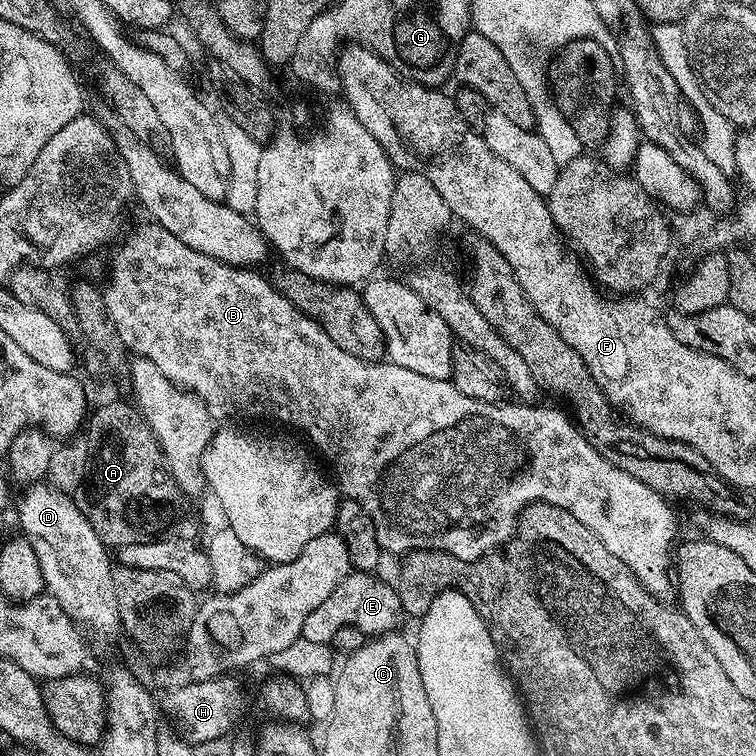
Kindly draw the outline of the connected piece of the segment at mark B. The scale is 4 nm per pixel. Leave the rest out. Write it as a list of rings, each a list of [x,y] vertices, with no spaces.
[[[148,222],[145,228],[140,228],[125,238],[124,245],[112,256],[112,265],[108,268],[108,285],[103,285],[102,291],[106,314],[110,314],[110,322],[114,330],[118,330],[118,338],[122,338],[129,353],[150,358],[150,362],[154,362],[154,366],[158,366],[158,370],[162,370],[162,374],[170,378],[170,382],[195,394],[206,406],[213,421],[224,422],[220,420],[227,416],[265,416],[268,420],[281,420],[300,432],[308,432],[313,446],[328,459],[328,464],[332,467],[331,475],[339,495],[362,506],[362,510],[370,518],[376,541],[385,553],[403,554],[414,548],[433,548],[459,560],[476,560],[484,553],[499,549],[513,539],[516,518],[520,511],[527,504],[535,504],[541,500],[547,504],[562,506],[567,512],[574,514],[574,518],[578,518],[582,526],[591,530],[602,542],[602,546],[606,546],[606,550],[610,550],[614,558],[621,560],[636,575],[640,585],[653,596],[664,598],[668,591],[673,591],[674,545],[678,540],[673,505],[659,492],[650,490],[646,482],[638,482],[638,478],[626,474],[626,470],[618,470],[609,460],[602,458],[602,454],[594,450],[594,446],[573,423],[567,411],[564,413],[556,408],[539,408],[539,403],[536,402],[482,402],[478,398],[466,398],[462,390],[454,387],[451,379],[426,378],[426,374],[414,374],[414,370],[406,370],[406,366],[354,358],[354,354],[346,354],[346,350],[330,342],[330,336],[316,322],[302,314],[302,310],[294,307],[269,281],[267,284],[256,270],[224,264],[214,257],[191,249],[155,222]]]

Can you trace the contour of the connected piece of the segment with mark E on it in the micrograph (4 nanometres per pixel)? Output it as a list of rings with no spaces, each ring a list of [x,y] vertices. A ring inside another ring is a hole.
[[[353,571],[347,576],[342,583],[326,598],[326,602],[322,602],[322,606],[318,606],[318,610],[310,610],[310,614],[306,618],[306,622],[300,631],[301,637],[310,642],[318,642],[319,644],[331,645],[334,634],[342,627],[343,624],[349,624],[358,629],[359,632],[365,634],[383,634],[391,632],[397,627],[396,623],[402,620],[400,610],[400,599],[396,593],[395,587],[391,583],[388,584],[384,580],[379,580],[379,575],[371,572]]]

